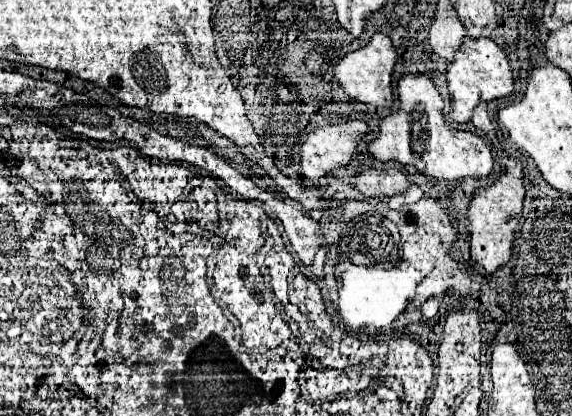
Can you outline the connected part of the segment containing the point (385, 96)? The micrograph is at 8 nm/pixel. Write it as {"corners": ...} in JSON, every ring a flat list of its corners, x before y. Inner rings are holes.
{"corners":[[377,31,365,47,351,51,351,53,343,55,341,59,337,59,337,63,333,65,333,73,335,73,335,79,339,81,339,85,343,87,343,91,347,95,351,95,353,99,371,103,375,107,389,107,393,103,391,73,393,73,395,61,397,61,397,55,391,45,391,39]]}

